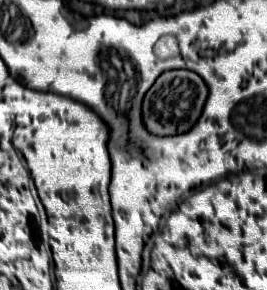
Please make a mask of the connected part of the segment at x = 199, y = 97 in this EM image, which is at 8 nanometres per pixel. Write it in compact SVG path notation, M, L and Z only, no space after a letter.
M167 70L163 72L141 104L141 120L149 134L153 136L179 136L189 132L203 114L203 106L207 102L209 88L203 78L191 70Z

